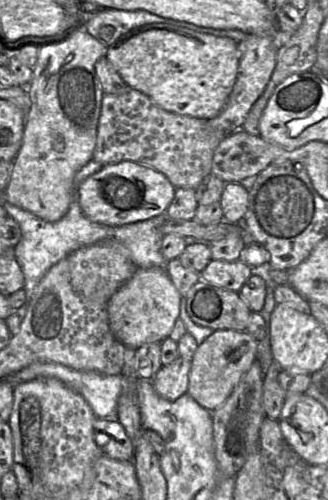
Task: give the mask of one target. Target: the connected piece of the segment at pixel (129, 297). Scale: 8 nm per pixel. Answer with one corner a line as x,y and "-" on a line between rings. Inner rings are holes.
138,268
108,302
108,321
113,336
132,350
147,343
161,343
169,338
179,319
181,298
166,269

